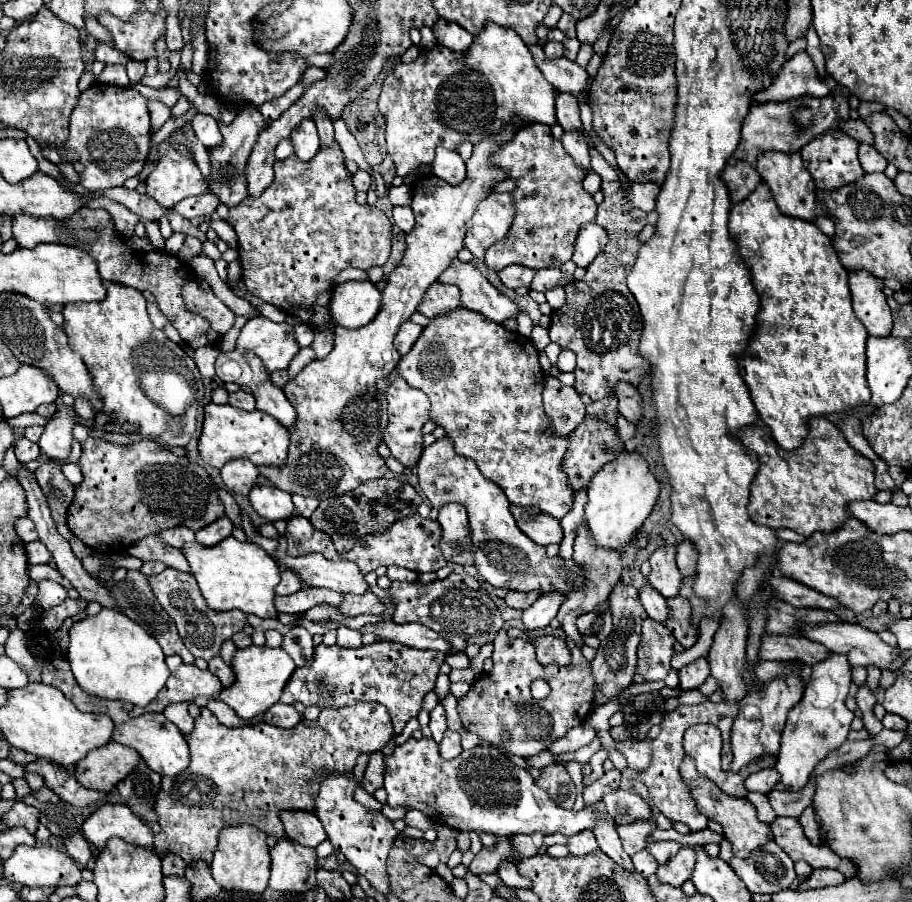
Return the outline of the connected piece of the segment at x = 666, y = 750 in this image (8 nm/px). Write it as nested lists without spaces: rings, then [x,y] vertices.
[[[703,702],[703,704],[697,704],[697,706],[679,706],[677,710],[673,712],[665,712],[663,718],[661,718],[661,730],[655,738],[645,738],[651,742],[651,762],[645,770],[633,770],[633,768],[625,768],[621,772],[621,790],[627,790],[627,792],[633,792],[633,780],[637,782],[643,782],[649,790],[649,800],[647,804],[655,810],[659,810],[663,816],[667,816],[671,822],[683,822],[689,826],[691,832],[697,832],[697,830],[703,830],[707,828],[707,818],[697,810],[697,804],[693,802],[691,798],[691,788],[689,784],[683,780],[681,772],[679,772],[679,766],[685,758],[685,750],[683,750],[683,734],[689,726],[695,726],[699,722],[711,722],[715,724],[719,730],[721,730],[721,736],[723,736],[723,758],[721,758],[721,770],[727,770],[729,764],[731,764],[731,726],[733,726],[733,720],[737,716],[739,708],[737,704],[727,704],[727,702],[719,702],[719,704],[713,704],[713,702]]]

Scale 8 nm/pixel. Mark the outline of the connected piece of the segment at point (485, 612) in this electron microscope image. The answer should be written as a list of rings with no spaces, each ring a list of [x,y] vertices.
[[[449,574],[445,580],[435,580],[429,584],[421,584],[419,580],[391,582],[387,594],[389,594],[389,604],[393,606],[395,624],[419,622],[429,626],[431,630],[441,630],[441,634],[449,638],[449,642],[453,642],[457,650],[465,650],[469,644],[483,646],[493,642],[495,634],[501,630],[501,624],[505,622],[493,598],[485,592],[467,588],[461,582],[459,574]]]

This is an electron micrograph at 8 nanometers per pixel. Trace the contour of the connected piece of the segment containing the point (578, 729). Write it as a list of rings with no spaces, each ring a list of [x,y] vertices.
[[[583,722],[579,726],[575,726],[573,730],[569,730],[569,734],[565,738],[559,738],[557,742],[553,742],[553,746],[549,746],[549,752],[553,754],[563,754],[563,752],[575,752],[581,746],[587,746],[593,738],[595,738],[595,730],[591,724]]]

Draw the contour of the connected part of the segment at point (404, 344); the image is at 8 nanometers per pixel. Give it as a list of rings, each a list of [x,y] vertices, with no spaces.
[[[407,320],[407,322],[401,324],[399,334],[397,334],[397,338],[395,338],[395,348],[399,350],[401,356],[407,354],[407,352],[413,348],[413,344],[415,344],[415,340],[419,338],[421,330],[423,330],[423,326],[419,326],[419,324],[411,322],[411,320]]]

